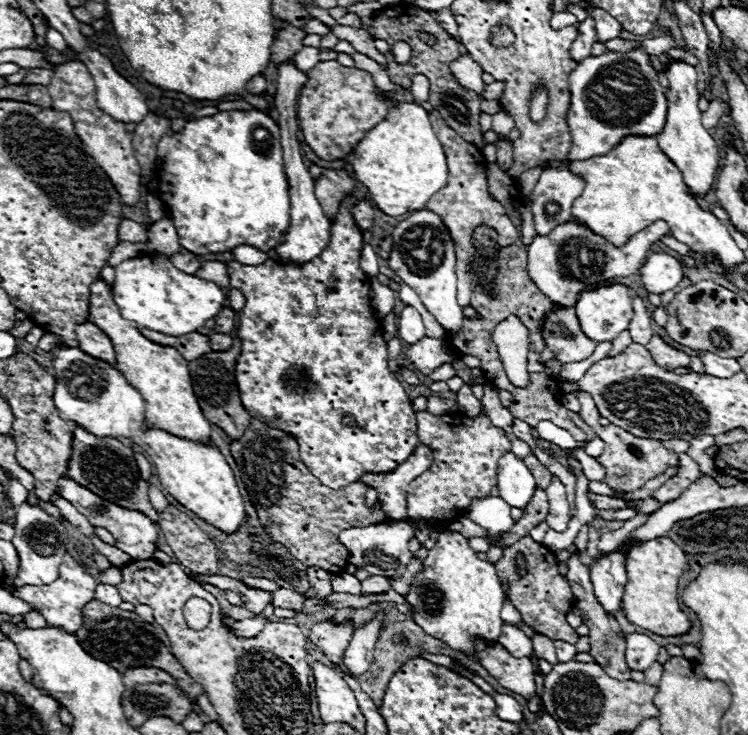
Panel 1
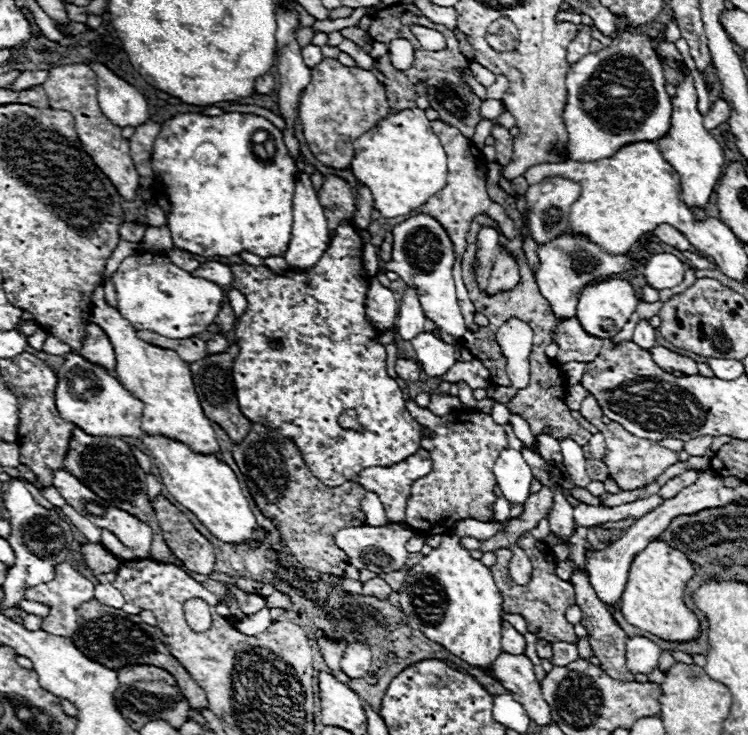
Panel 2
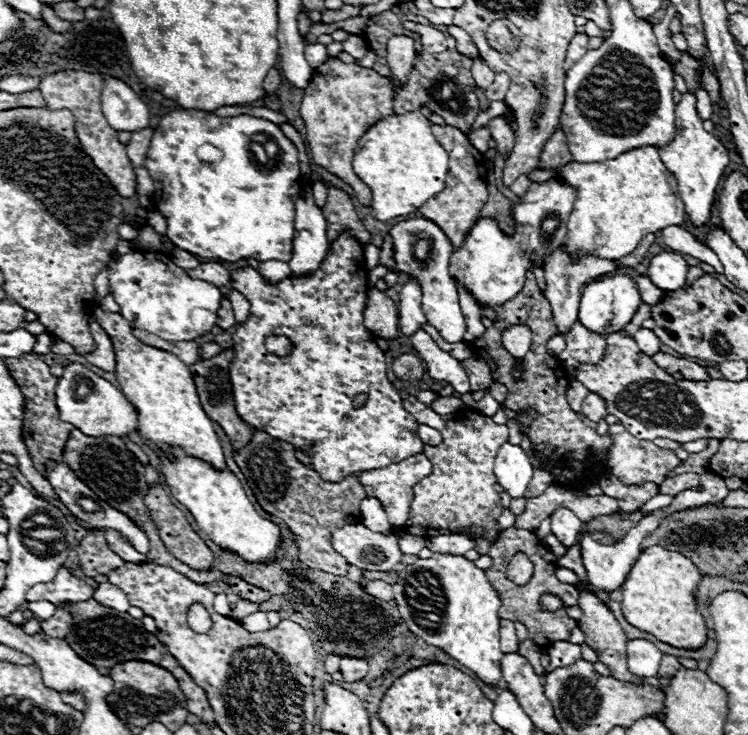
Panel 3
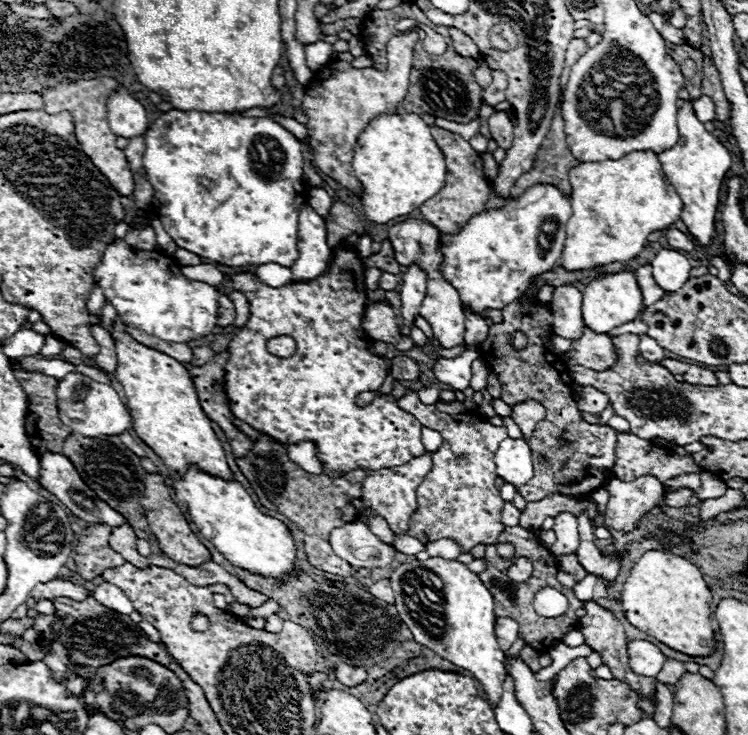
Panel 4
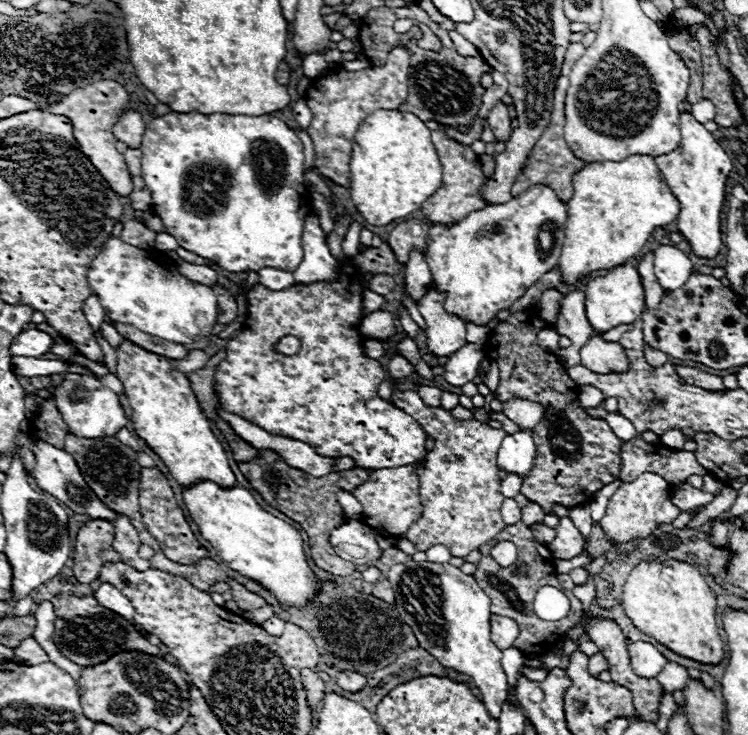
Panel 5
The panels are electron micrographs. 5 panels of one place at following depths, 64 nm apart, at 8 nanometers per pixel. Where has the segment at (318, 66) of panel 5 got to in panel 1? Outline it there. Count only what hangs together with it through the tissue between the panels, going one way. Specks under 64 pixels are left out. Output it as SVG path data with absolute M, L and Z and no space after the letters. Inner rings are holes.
M304 46L298 54L294 54L294 62L296 62L296 66L300 68L300 70L304 70L304 72L310 72L312 70L312 66L314 64L318 64L318 48L314 48L314 46Z

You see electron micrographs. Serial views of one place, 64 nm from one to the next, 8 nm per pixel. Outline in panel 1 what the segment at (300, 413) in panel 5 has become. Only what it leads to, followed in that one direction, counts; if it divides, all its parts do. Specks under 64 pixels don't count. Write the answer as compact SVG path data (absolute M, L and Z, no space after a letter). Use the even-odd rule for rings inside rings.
M352 196L342 202L330 228L330 244L312 262L278 264L266 260L260 266L246 266L240 262L226 264L230 288L238 288L246 298L246 306L238 314L242 352L236 360L236 384L240 400L252 418L292 434L300 444L300 458L304 464L332 490L356 482L364 472L392 472L420 444L412 402L396 374L388 370L388 348L382 338L382 324L368 304L370 278L360 268L364 240L362 230L352 218L354 204L356 200ZM346 412L356 418L362 430L342 424Z

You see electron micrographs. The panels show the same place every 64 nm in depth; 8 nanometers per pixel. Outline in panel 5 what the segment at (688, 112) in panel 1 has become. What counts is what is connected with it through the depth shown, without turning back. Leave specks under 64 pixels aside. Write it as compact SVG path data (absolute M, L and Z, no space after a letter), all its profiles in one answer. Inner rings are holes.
M688 112L680 116L682 140L676 150L656 158L664 182L680 202L680 214L676 218L678 232L690 244L692 252L700 258L716 258L722 248L722 208L726 200L726 180L732 170L730 156L720 148L712 134L694 120Z

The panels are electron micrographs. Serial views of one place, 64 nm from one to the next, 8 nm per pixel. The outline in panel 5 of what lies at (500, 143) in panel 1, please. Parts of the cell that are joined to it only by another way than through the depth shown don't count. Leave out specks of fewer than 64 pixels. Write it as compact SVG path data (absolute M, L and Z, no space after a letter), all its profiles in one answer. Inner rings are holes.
M500 100L500 102L496 102L496 106L488 112L488 126L490 126L490 130L494 132L494 136L498 138L498 140L508 140L508 136L510 136L510 132L512 132L512 128L510 128L510 116L508 116L508 108L506 108L506 104Z

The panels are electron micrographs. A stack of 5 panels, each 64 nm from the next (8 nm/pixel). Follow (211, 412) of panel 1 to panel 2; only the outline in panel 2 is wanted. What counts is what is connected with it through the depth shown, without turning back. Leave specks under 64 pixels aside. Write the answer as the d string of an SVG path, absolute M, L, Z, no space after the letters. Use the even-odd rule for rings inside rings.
M230 346L226 352L220 352L220 354L212 354L212 356L204 356L202 360L198 362L192 362L190 364L190 372L192 372L192 380L194 380L194 388L198 392L198 398L200 398L200 404L204 408L204 414L216 422L218 426L224 428L224 432L234 440L234 444L242 442L250 428L252 428L252 422L240 412L238 408L238 400L236 400L236 388L234 388L234 380L232 380L232 362L238 354L238 346Z

